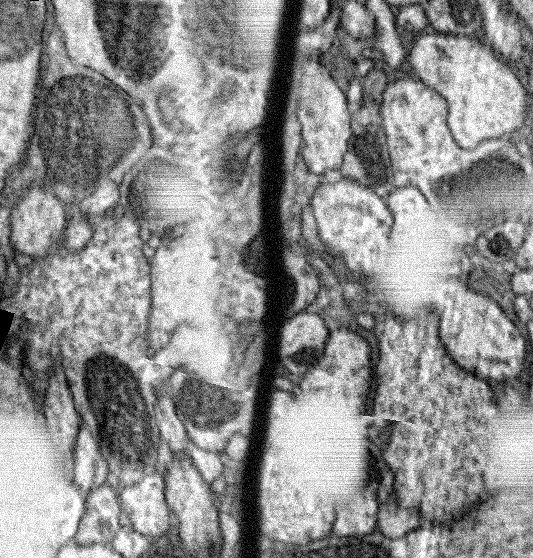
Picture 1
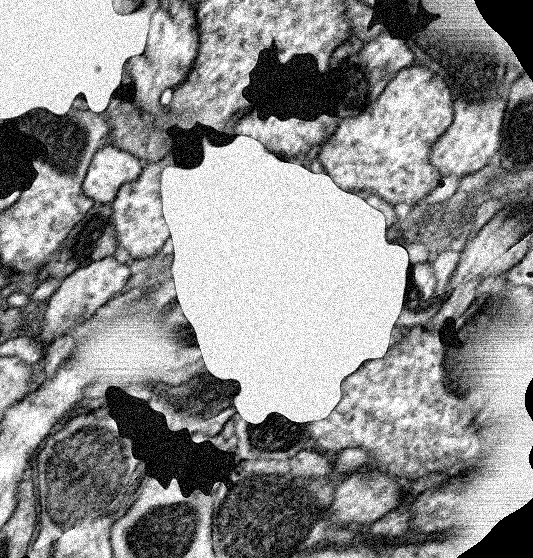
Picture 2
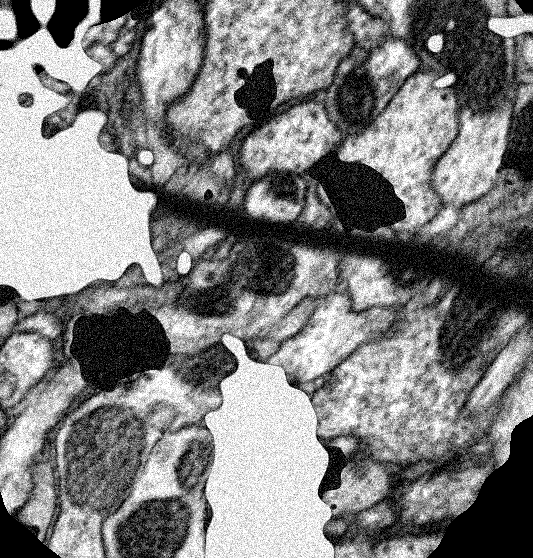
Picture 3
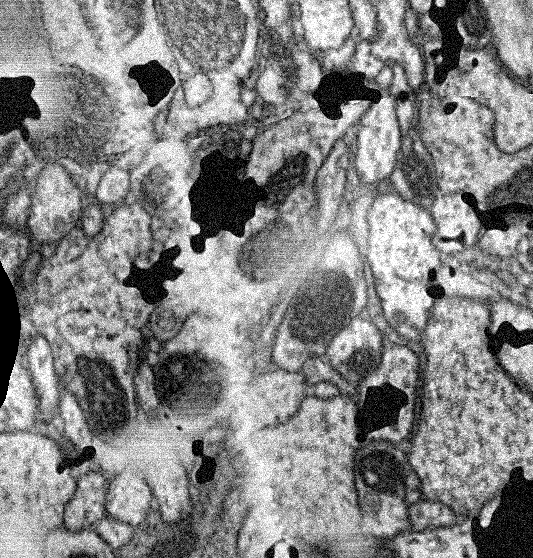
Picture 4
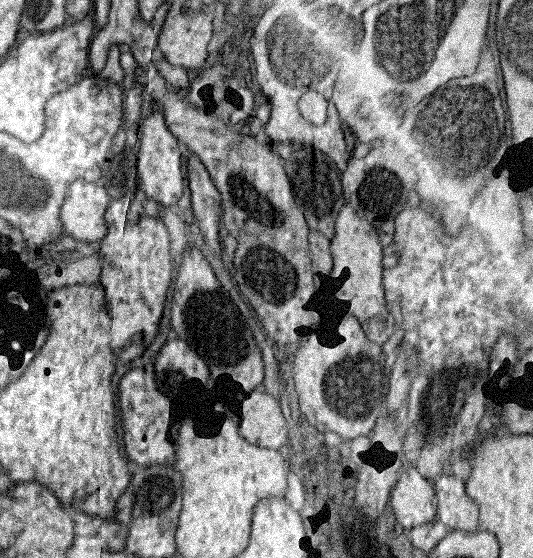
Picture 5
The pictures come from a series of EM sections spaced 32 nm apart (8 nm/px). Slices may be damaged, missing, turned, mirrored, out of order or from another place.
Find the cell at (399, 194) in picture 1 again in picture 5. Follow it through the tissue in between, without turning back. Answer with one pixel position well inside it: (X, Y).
(82, 214)

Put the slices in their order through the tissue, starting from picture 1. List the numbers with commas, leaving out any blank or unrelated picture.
1, 2, 3, 4, 5

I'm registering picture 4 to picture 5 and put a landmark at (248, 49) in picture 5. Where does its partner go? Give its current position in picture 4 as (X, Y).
(262, 31)

